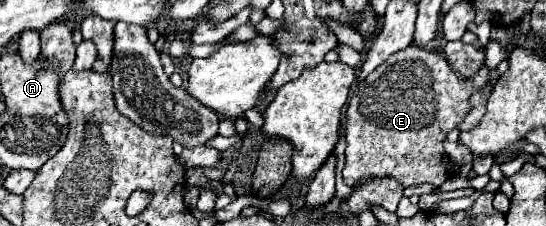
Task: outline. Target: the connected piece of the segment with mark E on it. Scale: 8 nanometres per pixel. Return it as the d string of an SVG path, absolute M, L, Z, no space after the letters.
M409 45L407 49L391 55L391 59L387 59L387 63L381 63L371 75L367 75L367 79L363 79L361 83L355 85L355 91L353 91L353 97L349 99L349 105L347 105L347 113L345 113L345 141L347 141L347 147L345 147L345 169L343 169L343 179L347 185L353 185L357 179L361 177L367 177L367 175L373 175L373 177L393 177L397 179L403 187L411 187L411 185L421 185L421 183L431 183L435 187L439 187L443 181L447 181L451 177L451 163L443 163L443 157L445 157L445 149L443 149L443 141L447 137L447 133L451 129L455 129L461 119L465 117L465 113L469 111L467 103L469 103L469 97L475 89L481 89L485 85L489 77L489 71L487 67L483 67L473 79L461 79L457 77L457 73L449 67L447 59L443 55L435 55L435 53L429 53L421 47L415 47L415 45Z

